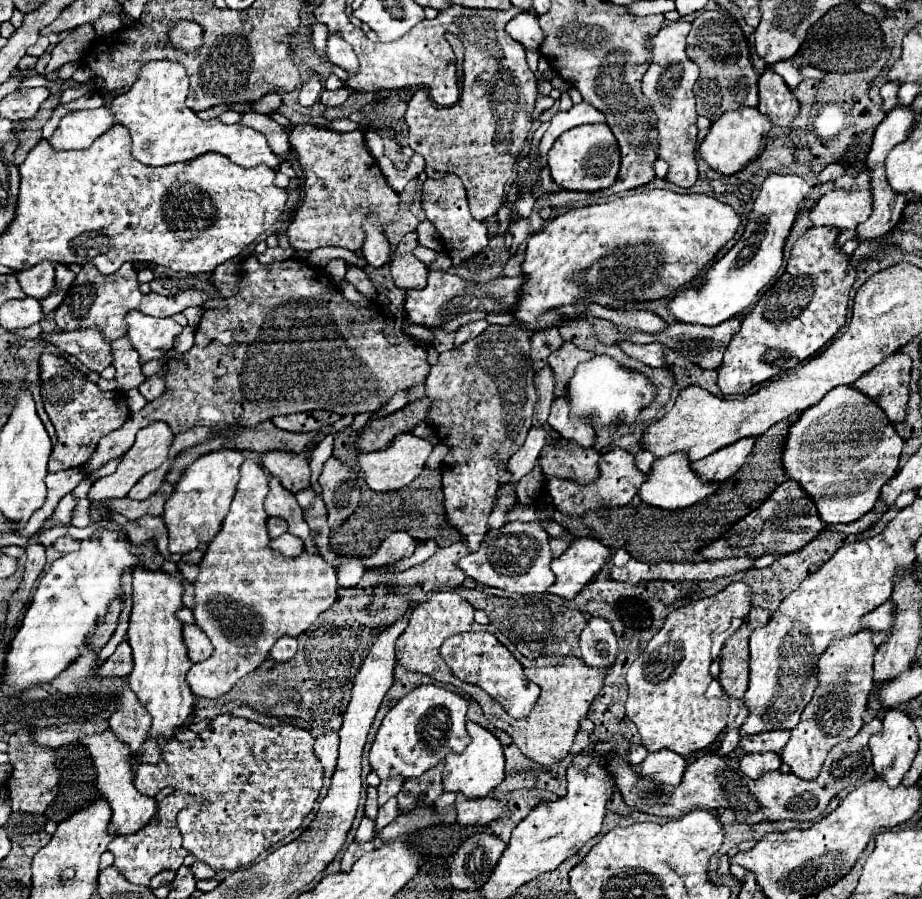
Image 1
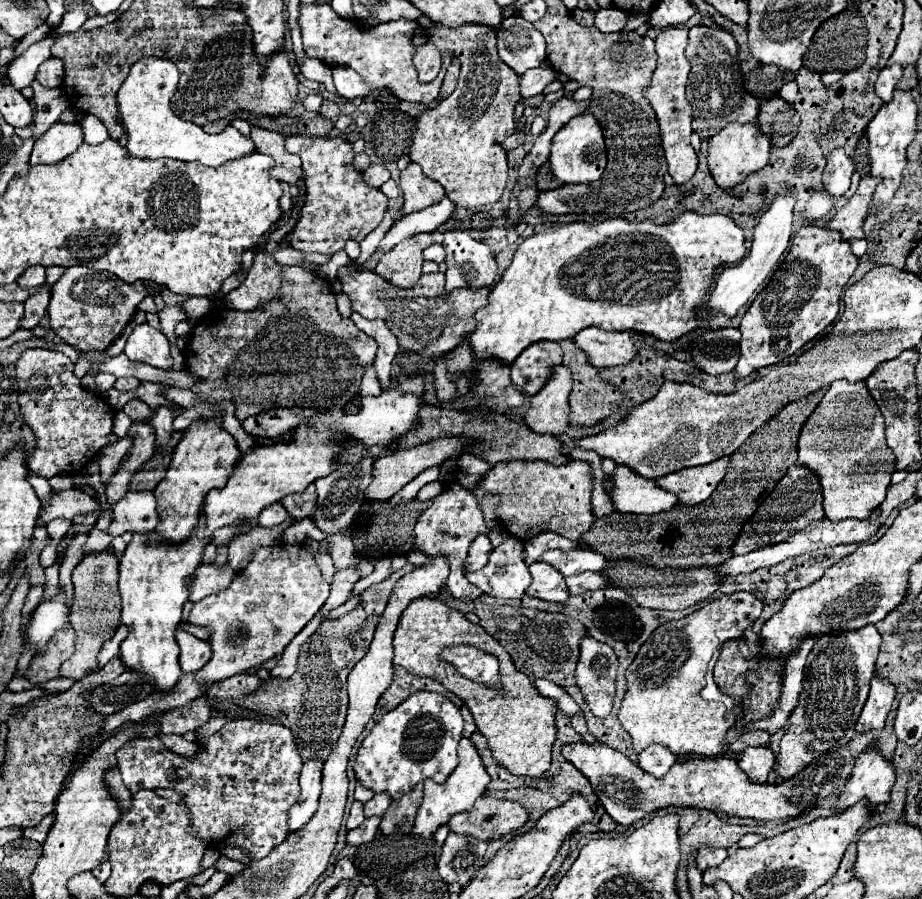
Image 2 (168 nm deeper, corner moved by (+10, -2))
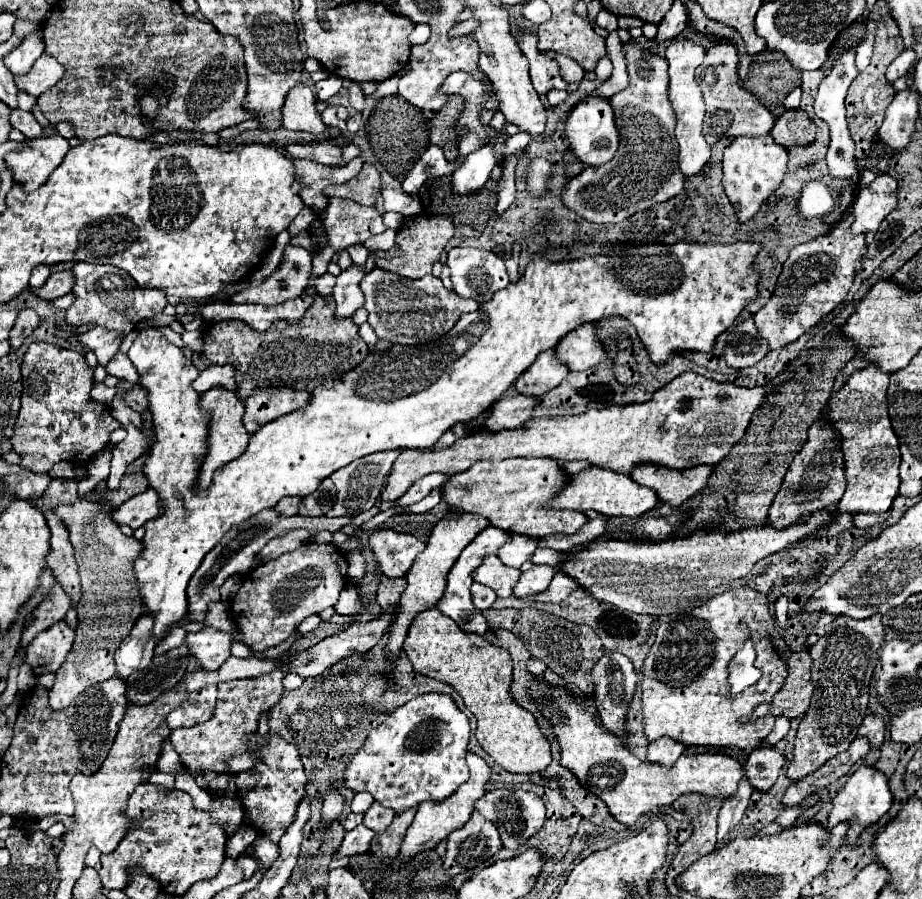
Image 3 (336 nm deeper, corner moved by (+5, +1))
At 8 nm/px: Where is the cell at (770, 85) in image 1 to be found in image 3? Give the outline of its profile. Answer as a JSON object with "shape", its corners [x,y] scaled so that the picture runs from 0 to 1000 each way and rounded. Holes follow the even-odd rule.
{"shape":[[[854,122],[841,133],[836,151],[851,165],[864,165],[884,158],[884,147],[886,142],[880,138],[880,131],[871,122]]]}

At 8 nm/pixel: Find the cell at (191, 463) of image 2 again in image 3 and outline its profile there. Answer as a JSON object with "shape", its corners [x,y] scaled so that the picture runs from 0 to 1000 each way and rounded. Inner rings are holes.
{"shape":[[[233,429],[225,436],[218,438],[218,454],[222,458],[229,458],[229,469],[227,469],[227,501],[225,501],[225,507],[222,507],[222,514],[218,516],[218,525],[216,525],[216,541],[214,543],[225,543],[229,538],[229,532],[231,532],[231,525],[235,521],[240,521],[242,516],[251,514],[253,509],[259,509],[268,494],[270,494],[270,483],[264,474],[264,458],[266,458],[266,452],[264,447],[257,443],[255,436],[242,432],[242,429]]]}

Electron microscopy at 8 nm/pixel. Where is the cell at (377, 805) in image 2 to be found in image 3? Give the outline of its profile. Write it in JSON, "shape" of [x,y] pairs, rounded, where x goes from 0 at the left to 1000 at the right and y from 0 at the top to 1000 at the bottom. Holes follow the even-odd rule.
{"shape":[[[405,892],[402,899],[396,903],[396,910],[394,910],[394,917],[400,919],[405,925],[418,925],[420,919],[426,914],[426,901],[413,897],[411,892]]]}

